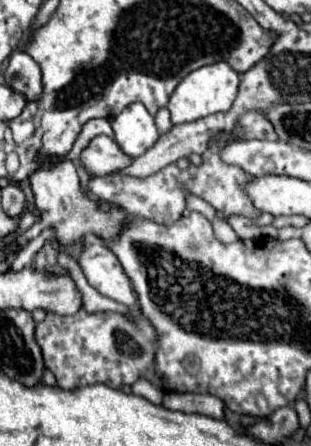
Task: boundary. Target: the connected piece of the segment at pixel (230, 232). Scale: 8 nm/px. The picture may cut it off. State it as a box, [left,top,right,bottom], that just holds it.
[214,221,238,243]

